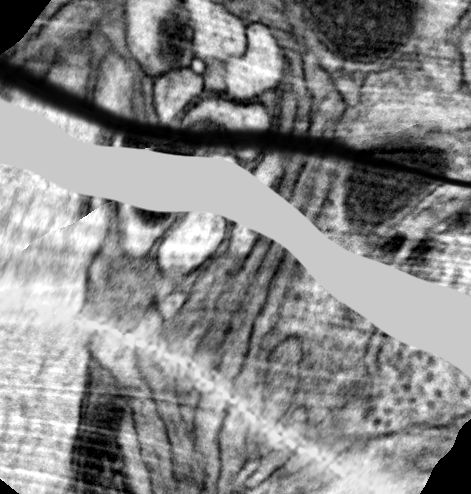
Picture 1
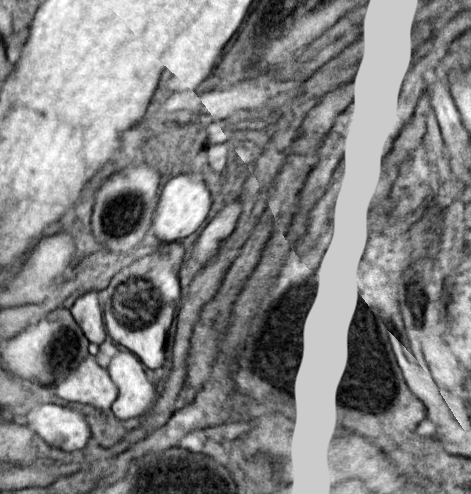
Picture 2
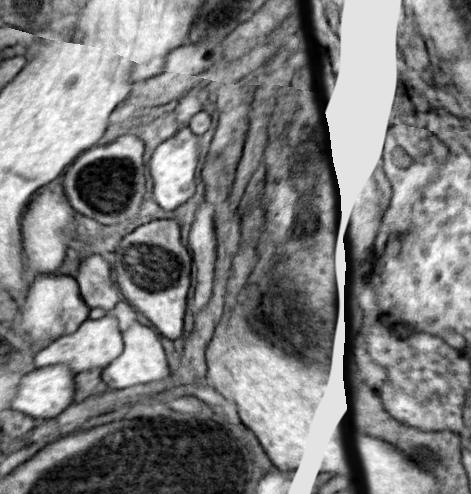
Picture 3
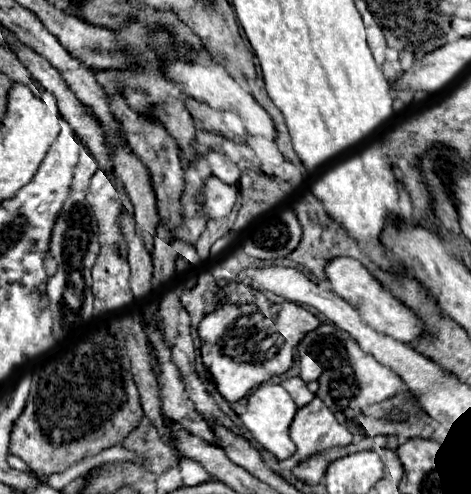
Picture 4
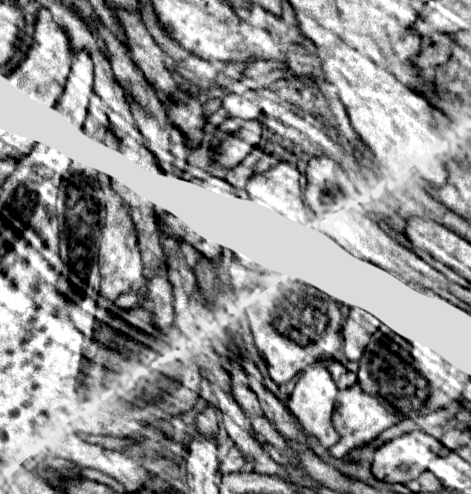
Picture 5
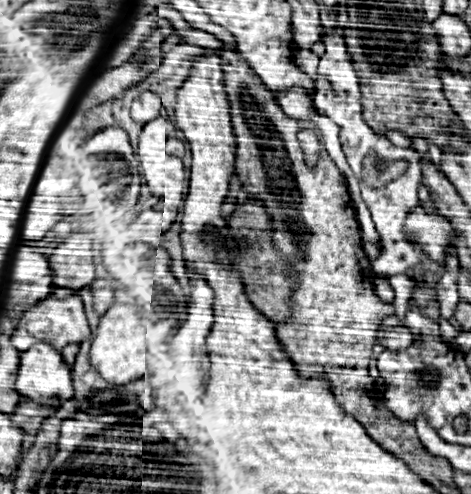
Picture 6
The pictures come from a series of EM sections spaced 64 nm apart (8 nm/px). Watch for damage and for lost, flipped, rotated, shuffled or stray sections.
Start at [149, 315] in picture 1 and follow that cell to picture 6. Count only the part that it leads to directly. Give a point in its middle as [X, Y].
[144, 110]

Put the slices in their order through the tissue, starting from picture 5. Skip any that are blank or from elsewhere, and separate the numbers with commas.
5, 4, 2, 1, 3, 6

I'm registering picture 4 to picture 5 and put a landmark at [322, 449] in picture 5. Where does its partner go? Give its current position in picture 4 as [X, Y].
[281, 459]

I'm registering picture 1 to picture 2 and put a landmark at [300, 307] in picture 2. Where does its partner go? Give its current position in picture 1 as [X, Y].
[365, 193]

